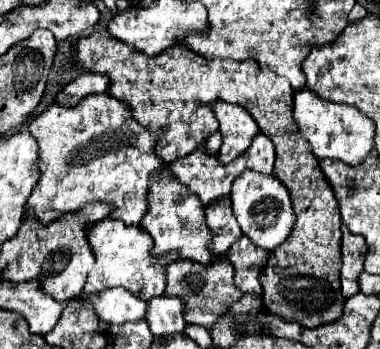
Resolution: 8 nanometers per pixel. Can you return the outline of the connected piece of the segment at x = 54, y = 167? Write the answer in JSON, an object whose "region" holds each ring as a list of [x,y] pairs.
{"region":[[[87,95],[75,107],[67,109],[67,107],[53,103],[45,111],[41,111],[29,123],[29,131],[39,143],[41,179],[29,197],[27,213],[33,211],[41,223],[53,223],[63,213],[77,211],[79,207],[83,207],[91,201],[101,201],[101,203],[109,203],[113,207],[109,217],[121,219],[127,225],[139,225],[149,207],[147,205],[149,179],[153,173],[161,171],[165,167],[165,163],[161,161],[161,157],[155,155],[155,145],[159,139],[157,133],[143,127],[135,117],[131,117],[129,111],[131,109],[127,103],[117,101],[111,95]]]}

